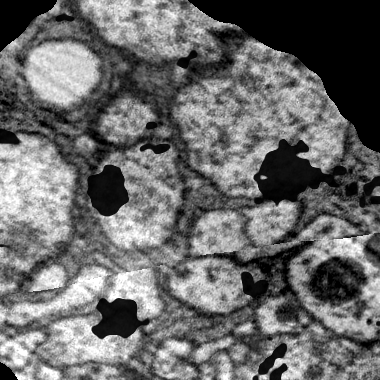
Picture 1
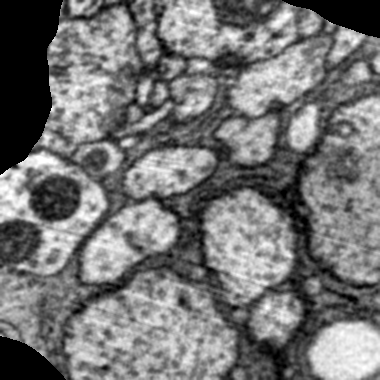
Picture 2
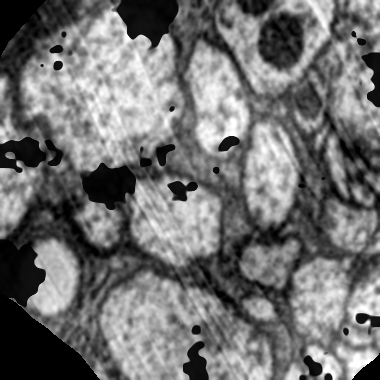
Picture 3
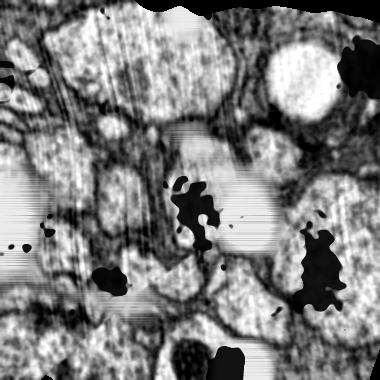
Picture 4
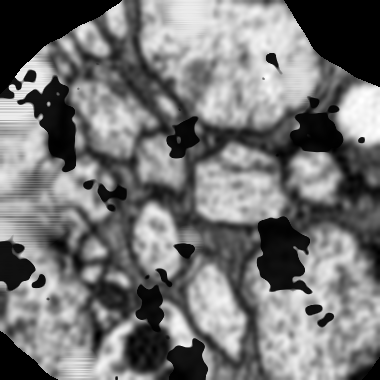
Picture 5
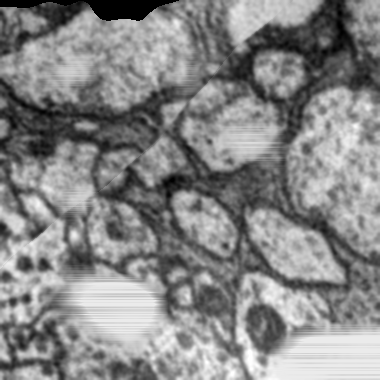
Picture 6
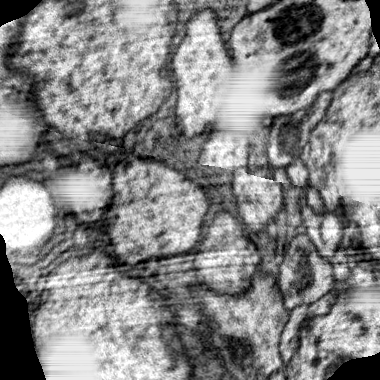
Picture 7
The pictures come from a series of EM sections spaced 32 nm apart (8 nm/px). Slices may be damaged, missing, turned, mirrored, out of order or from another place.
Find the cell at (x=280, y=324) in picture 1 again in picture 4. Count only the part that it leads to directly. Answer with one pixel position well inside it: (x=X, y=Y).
(x=150, y=323)

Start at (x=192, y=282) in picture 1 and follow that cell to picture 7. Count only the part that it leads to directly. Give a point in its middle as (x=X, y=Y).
(x=259, y=186)

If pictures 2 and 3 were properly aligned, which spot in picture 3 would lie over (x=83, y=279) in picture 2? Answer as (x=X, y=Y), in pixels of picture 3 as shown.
(x=199, y=46)

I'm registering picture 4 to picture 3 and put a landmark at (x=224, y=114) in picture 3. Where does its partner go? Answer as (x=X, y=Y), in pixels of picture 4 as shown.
(x=228, y=287)

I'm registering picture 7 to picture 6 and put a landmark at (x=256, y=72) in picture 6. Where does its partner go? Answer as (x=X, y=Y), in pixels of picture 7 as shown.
(x=96, y=213)

